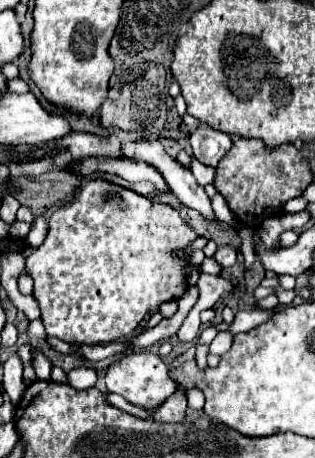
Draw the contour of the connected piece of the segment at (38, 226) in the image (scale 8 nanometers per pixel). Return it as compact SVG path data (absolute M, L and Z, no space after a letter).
M39 216L39 218L35 218L35 222L31 226L31 232L27 234L27 244L31 248L37 248L45 240L45 236L47 236L47 224L45 224L45 218Z

